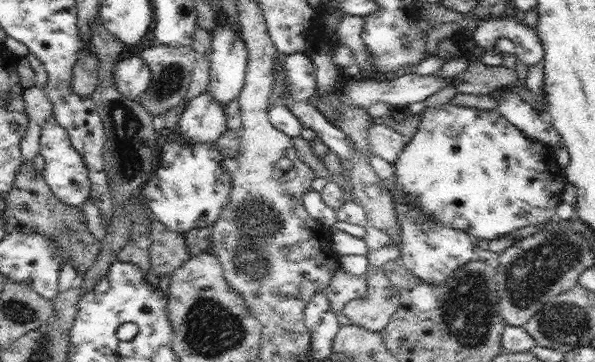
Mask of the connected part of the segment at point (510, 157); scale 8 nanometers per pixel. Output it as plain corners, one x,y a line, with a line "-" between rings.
445,103
438,107
425,107
421,111
417,131
406,141
395,162
395,180
388,185
395,187
395,193
411,197
423,213
431,215
441,225
461,229
479,240
493,240
524,226
555,218
567,183
565,170
559,168
554,152
543,142
523,134
497,108
481,110

